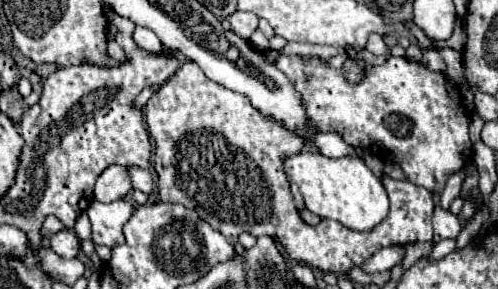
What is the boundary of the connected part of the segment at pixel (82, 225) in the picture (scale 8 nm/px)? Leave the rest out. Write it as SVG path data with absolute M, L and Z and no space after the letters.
M86 212L81 213L81 215L78 217L74 227L74 231L80 240L92 240L91 225Z

